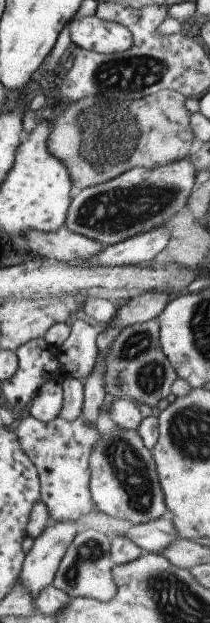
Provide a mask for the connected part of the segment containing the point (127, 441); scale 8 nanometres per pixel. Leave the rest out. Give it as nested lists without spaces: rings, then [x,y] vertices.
[[[112,426],[112,430],[102,432],[90,452],[90,494],[102,512],[116,519],[124,519],[133,524],[148,523],[168,515],[156,463],[138,431]]]

